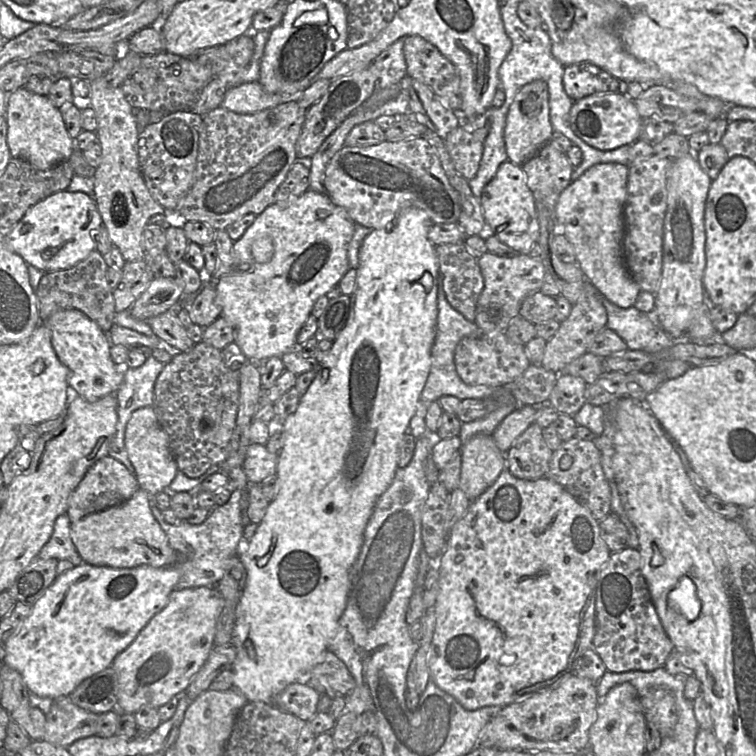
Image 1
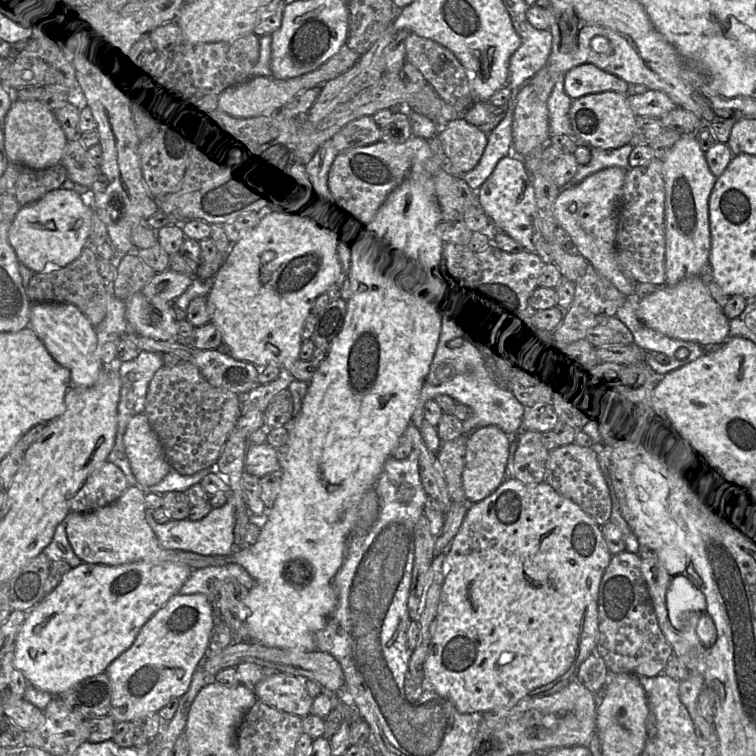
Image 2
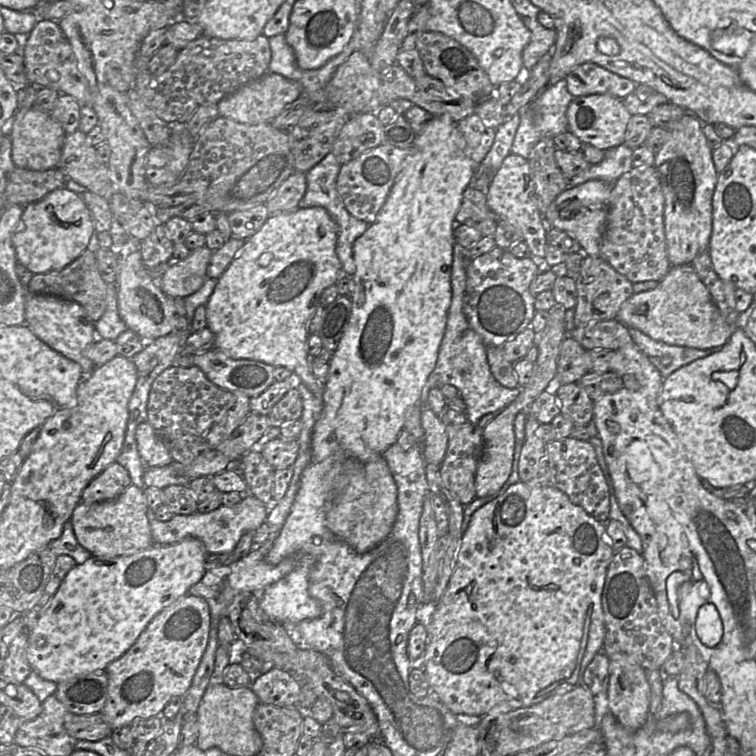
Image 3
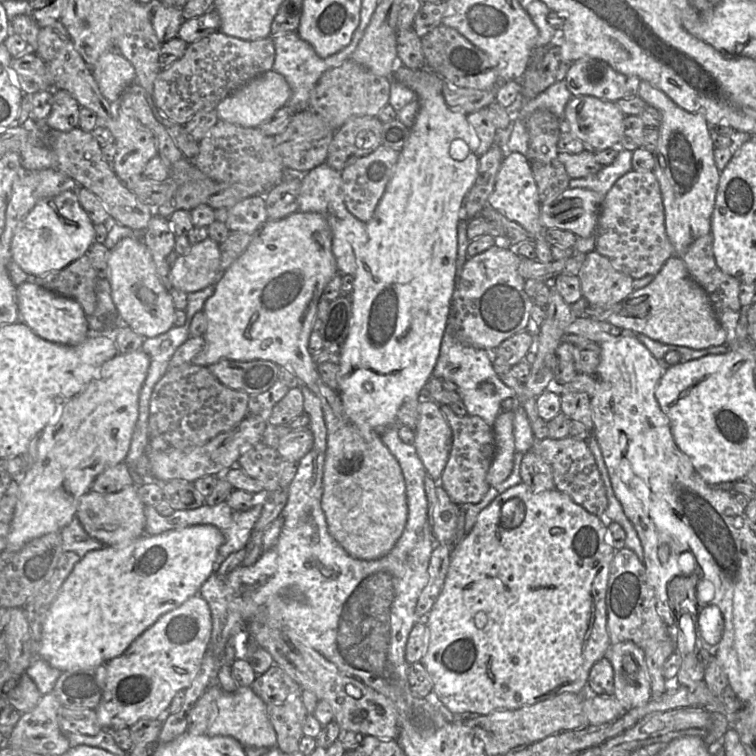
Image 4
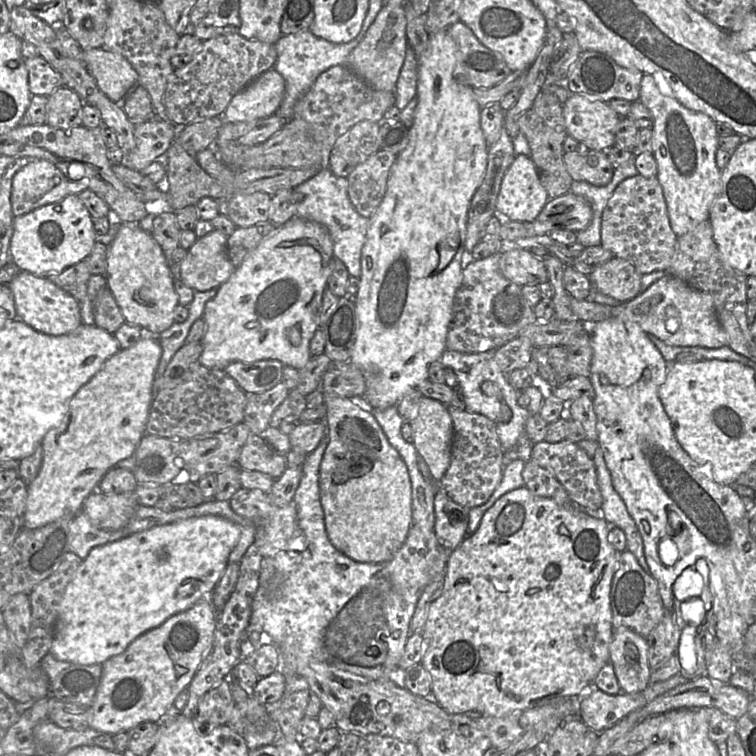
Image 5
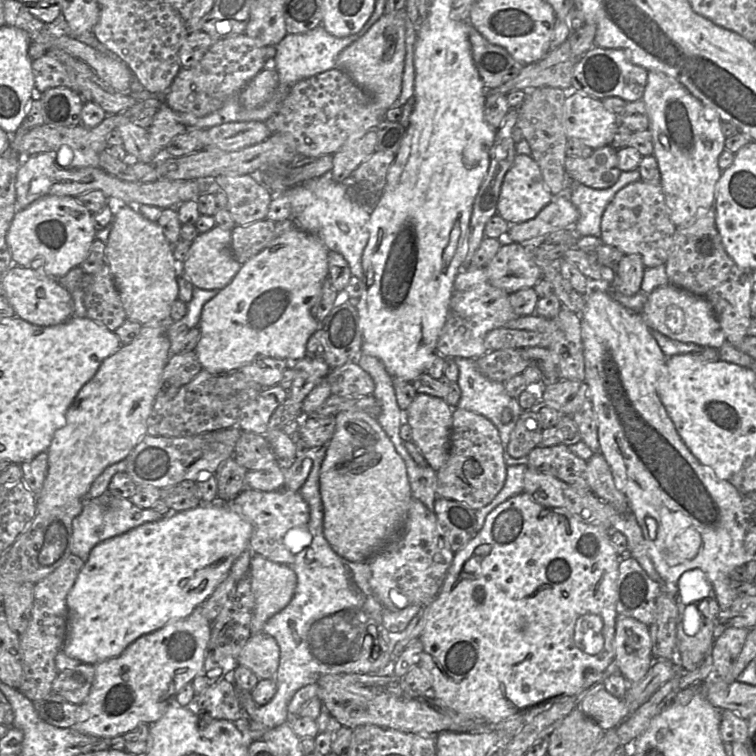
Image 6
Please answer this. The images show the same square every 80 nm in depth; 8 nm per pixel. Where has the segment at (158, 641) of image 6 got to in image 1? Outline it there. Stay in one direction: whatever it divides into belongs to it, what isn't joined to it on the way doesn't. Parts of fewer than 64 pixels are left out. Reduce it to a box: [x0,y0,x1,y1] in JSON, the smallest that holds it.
[113,587,223,715]

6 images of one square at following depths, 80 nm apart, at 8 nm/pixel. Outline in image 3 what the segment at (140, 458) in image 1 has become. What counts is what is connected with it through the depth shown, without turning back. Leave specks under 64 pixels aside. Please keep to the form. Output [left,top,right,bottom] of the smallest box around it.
[135,421,173,467]

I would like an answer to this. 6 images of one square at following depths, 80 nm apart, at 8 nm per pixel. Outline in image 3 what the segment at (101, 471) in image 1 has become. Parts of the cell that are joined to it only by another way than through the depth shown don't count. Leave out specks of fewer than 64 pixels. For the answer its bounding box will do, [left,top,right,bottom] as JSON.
[81,462,130,504]

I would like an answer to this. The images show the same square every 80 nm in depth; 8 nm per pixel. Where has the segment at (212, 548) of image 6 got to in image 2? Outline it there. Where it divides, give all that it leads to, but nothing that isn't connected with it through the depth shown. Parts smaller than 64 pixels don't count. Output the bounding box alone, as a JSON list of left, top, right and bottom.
[14,562,192,695]

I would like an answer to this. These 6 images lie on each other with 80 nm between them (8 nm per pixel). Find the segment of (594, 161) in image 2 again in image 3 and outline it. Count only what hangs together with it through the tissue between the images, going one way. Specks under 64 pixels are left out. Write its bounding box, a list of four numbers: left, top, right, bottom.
[567,144,633,188]

